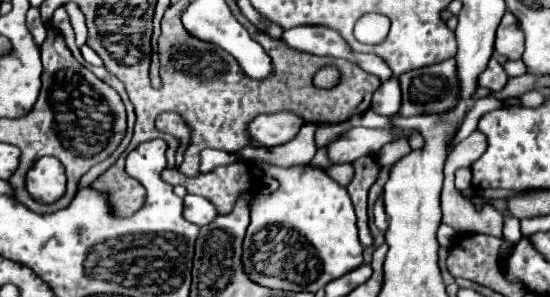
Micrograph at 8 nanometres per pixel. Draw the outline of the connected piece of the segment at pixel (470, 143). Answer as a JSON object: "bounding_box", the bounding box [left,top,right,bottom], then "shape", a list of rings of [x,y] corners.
{"bounding_box":[442,130,486,192],"shape":[[[474,130],[466,140],[462,140],[446,158],[444,165],[444,188],[442,192],[458,192],[454,188],[454,172],[462,166],[472,166],[486,150],[486,136],[480,130]]]}

